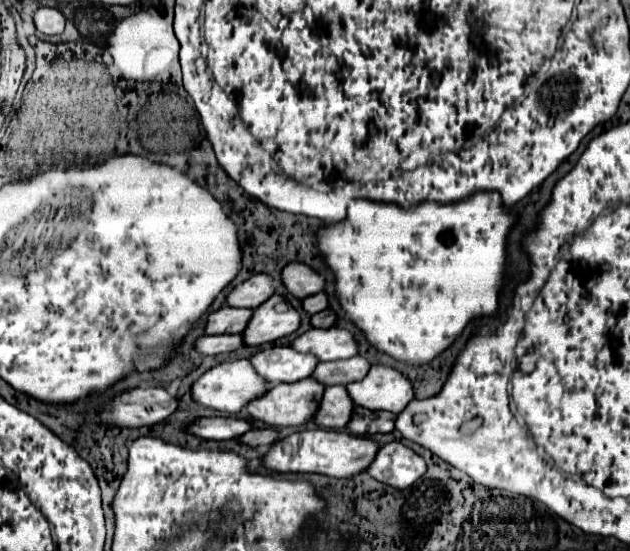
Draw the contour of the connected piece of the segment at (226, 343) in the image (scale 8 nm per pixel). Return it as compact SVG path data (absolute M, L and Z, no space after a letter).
M205 335L197 341L197 351L203 355L217 355L235 351L243 345L243 335Z

